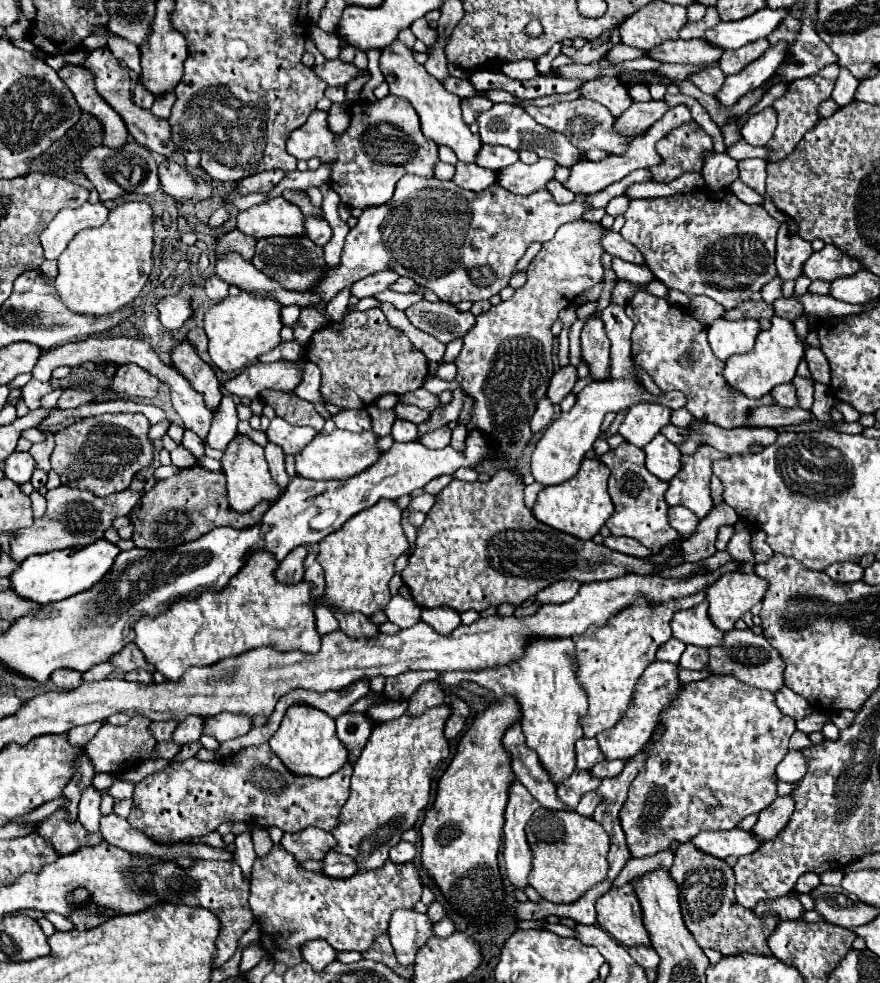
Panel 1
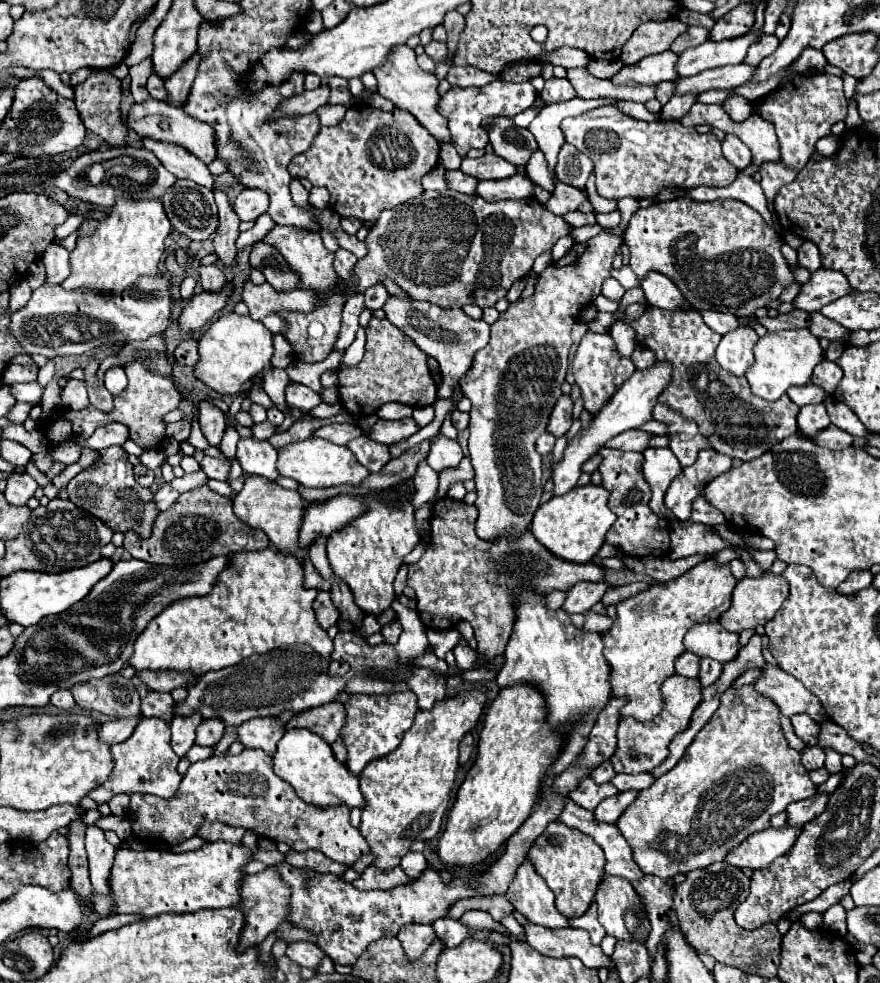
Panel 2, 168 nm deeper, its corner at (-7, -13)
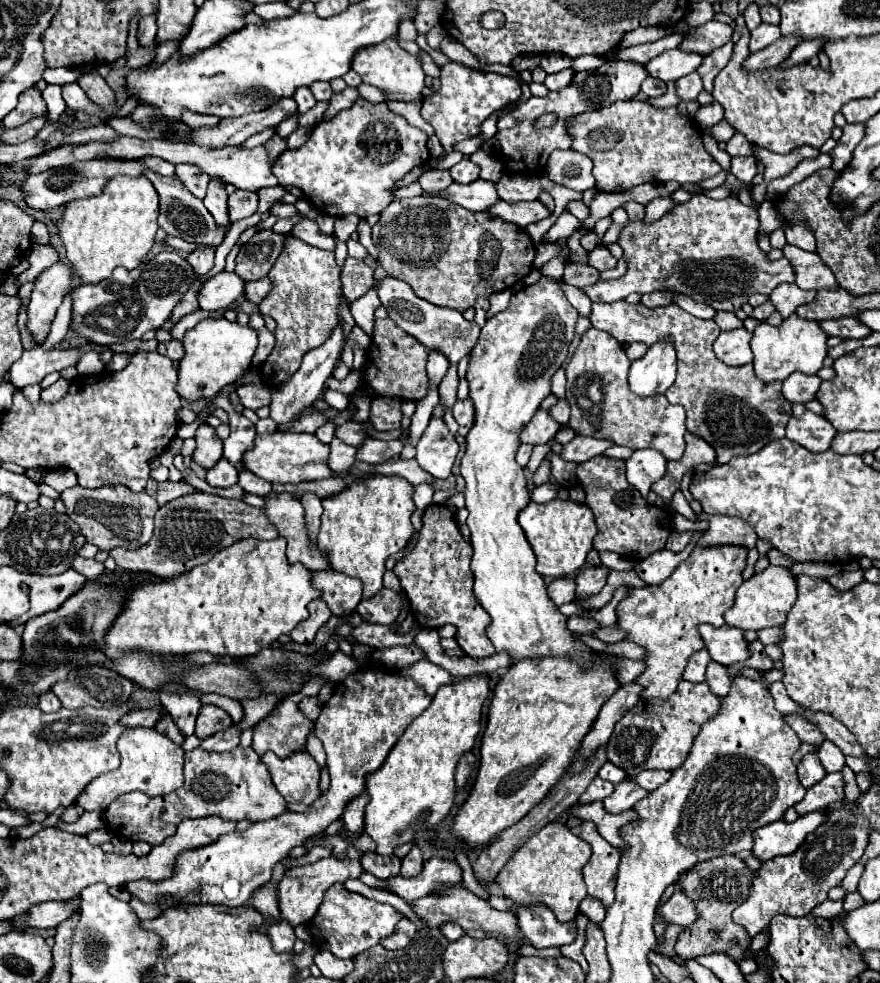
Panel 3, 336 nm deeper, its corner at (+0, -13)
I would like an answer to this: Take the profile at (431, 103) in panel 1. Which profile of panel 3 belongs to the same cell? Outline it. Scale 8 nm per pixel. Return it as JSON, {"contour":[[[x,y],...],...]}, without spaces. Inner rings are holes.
{"contour":[[[390,38],[386,42],[380,42],[376,46],[368,46],[364,50],[358,50],[358,54],[352,60],[352,70],[360,74],[362,82],[376,86],[386,92],[388,100],[400,100],[400,102],[418,102],[422,100],[422,90],[424,90],[424,70],[418,62],[418,58],[410,56],[406,50],[400,48],[400,44]]]}

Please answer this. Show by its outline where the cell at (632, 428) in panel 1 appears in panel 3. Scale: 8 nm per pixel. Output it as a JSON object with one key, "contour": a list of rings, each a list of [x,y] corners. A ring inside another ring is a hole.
{"contour":[[[576,436],[572,442],[564,444],[562,458],[582,464],[582,462],[602,454],[610,446],[614,446],[612,440],[600,440],[600,438],[590,438],[590,436]]]}

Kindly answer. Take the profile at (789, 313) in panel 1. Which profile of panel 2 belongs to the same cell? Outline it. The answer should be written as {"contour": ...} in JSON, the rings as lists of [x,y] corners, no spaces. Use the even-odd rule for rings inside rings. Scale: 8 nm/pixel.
{"contour":[[[813,312],[811,314],[811,326],[809,330],[817,336],[817,338],[827,338],[827,340],[845,340],[849,330],[843,328],[841,324],[833,322],[831,318],[823,316],[821,312]]]}

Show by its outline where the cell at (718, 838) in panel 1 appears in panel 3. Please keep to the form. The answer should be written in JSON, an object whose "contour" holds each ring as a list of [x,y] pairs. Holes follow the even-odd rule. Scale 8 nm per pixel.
{"contour":[[[810,812],[806,816],[800,816],[796,822],[772,822],[768,826],[762,826],[752,832],[754,846],[750,854],[758,860],[770,860],[774,856],[786,856],[792,854],[810,834],[818,828],[818,824],[824,822],[824,812]]]}

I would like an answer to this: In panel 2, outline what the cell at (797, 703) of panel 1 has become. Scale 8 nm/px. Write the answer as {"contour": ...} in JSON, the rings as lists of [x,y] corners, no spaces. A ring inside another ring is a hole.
{"contour":[[[795,714],[791,718],[793,730],[795,734],[807,744],[807,746],[815,746],[819,742],[819,724],[813,718],[807,718],[807,714]]]}

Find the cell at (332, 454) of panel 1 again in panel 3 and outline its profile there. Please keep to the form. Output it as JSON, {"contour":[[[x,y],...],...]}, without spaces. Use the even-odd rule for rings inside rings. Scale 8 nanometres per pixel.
{"contour":[[[274,432],[266,436],[256,436],[254,448],[244,456],[246,468],[252,470],[256,476],[268,482],[280,484],[298,484],[298,482],[312,482],[330,478],[332,470],[328,466],[330,458],[330,444],[322,444],[316,434],[306,432]]]}

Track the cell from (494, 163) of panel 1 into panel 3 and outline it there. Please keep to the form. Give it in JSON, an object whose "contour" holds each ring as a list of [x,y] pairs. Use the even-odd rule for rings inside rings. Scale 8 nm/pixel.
{"contour":[[[464,158],[462,162],[458,162],[456,166],[450,168],[450,174],[452,174],[454,182],[470,184],[470,182],[474,182],[474,180],[480,178],[480,166],[476,166],[472,160]]]}

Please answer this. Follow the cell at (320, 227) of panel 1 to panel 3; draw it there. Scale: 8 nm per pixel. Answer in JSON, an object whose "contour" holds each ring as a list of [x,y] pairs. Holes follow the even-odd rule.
{"contour":[[[346,258],[344,268],[342,268],[342,292],[348,302],[358,300],[364,292],[372,288],[372,268],[368,268],[364,262],[356,258]]]}

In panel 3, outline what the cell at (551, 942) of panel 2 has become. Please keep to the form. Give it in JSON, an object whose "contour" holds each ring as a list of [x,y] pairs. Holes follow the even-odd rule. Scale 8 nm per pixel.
{"contour":[[[452,888],[446,894],[442,894],[440,898],[436,896],[426,896],[420,898],[416,902],[410,904],[414,908],[414,912],[432,928],[444,924],[444,922],[456,922],[460,924],[466,932],[468,930],[484,930],[486,934],[494,934],[494,936],[508,936],[508,938],[518,938],[518,940],[526,940],[524,934],[520,934],[518,930],[518,922],[516,916],[512,912],[498,912],[494,910],[486,900],[478,898],[476,894],[472,894],[466,888]]]}

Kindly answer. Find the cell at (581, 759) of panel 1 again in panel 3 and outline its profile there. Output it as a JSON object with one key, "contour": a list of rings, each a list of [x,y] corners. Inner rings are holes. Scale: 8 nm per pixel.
{"contour":[[[606,762],[606,764],[598,770],[598,776],[600,776],[602,780],[608,780],[608,782],[612,782],[612,784],[618,784],[618,782],[622,782],[622,780],[626,778],[626,772],[624,772],[622,768],[614,766],[612,762]]]}

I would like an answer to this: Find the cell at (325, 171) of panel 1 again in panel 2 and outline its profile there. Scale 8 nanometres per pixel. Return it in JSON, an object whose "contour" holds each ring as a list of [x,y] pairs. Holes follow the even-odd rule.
{"contour":[[[268,213],[262,214],[257,218],[251,230],[249,229],[240,233],[236,240],[236,248],[239,250],[245,246],[253,245],[254,243],[262,240],[263,237],[275,227],[275,225],[275,222]]]}

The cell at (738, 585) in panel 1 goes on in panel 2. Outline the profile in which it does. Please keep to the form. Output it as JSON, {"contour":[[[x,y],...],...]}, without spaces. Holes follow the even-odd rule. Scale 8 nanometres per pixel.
{"contour":[[[763,572],[757,578],[743,578],[737,582],[737,586],[733,590],[731,608],[721,616],[719,622],[723,624],[723,628],[727,628],[731,632],[765,626],[775,616],[775,612],[781,608],[781,604],[787,600],[787,596],[789,596],[789,582],[781,574]]]}

